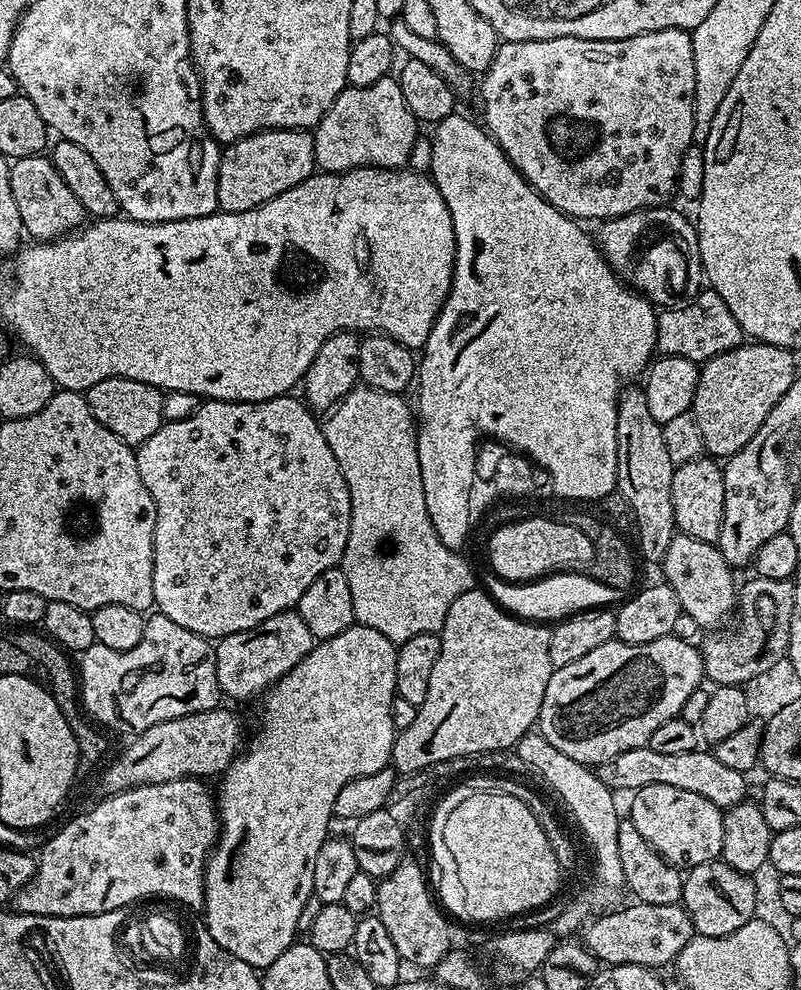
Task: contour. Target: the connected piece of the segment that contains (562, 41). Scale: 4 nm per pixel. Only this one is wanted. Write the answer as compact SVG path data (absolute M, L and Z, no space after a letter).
M667 28L657 32L643 32L621 40L587 40L563 36L549 40L509 40L501 43L494 54L494 62L478 80L480 104L484 107L483 127L496 144L504 151L506 158L520 171L528 185L546 202L577 221L596 220L603 222L637 212L643 208L658 208L669 203L676 179L680 176L680 163L688 148L693 147L694 134L694 46L691 31L683 28Z

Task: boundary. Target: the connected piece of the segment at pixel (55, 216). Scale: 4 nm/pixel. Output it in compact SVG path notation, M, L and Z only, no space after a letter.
M47 155L27 156L15 161L9 167L8 177L10 178L10 194L14 194L14 206L18 206L23 231L27 235L29 232L33 241L51 242L79 229L85 223L86 213L82 202L78 202L78 198L74 198L74 190L70 190L70 186L66 186L66 182L62 182L62 174L58 174L58 170L52 165L52 161Z

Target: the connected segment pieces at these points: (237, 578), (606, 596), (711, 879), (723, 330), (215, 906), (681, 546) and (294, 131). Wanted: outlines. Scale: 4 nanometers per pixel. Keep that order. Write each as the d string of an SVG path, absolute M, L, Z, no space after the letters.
M289 394L253 404L237 400L204 400L200 409L190 418L161 424L158 431L150 434L150 438L146 438L146 442L135 449L138 474L142 474L142 482L146 490L150 490L150 498L154 498L156 507L152 571L155 607L159 615L170 618L170 622L178 622L178 626L186 626L186 630L203 636L209 642L257 628L266 622L266 618L274 618L274 614L295 609L302 594L306 594L306 586L310 586L318 574L337 567L343 561L346 540L350 538L350 490L346 486L346 478L342 478L334 450L330 450L330 442L326 442L326 434L317 413L303 399L295 400L294 397Z
M591 574L560 576L560 580L547 580L529 588L508 588L497 580L487 579L486 591L501 608L514 616L533 622L559 622L566 616L583 612L585 608L612 606L617 603L616 596L618 596L617 589L606 586Z
M717 858L687 869L683 873L682 903L688 911L697 936L734 934L738 926L746 926L756 915L756 884L751 875L734 870Z
M711 290L701 291L695 300L676 308L665 308L656 318L656 352L662 356L690 358L698 365L726 350L734 350L745 343L746 337L738 318L730 314L730 306Z
M353 623L352 627L342 630L329 640L313 643L310 654L294 666L283 676L277 684L265 691L262 697L264 703L264 721L260 724L260 733L251 740L241 751L240 755L232 761L232 765L223 773L218 788L218 815L220 818L220 835L216 838L216 846L212 855L208 857L208 864L204 867L204 915L203 923L206 925L210 938L222 946L234 958L242 958L251 968L263 970L282 954L297 939L300 932L300 919L302 910L308 900L313 899L312 887L314 886L314 858L318 858L318 850L322 850L324 841L329 839L328 823L334 820L332 807L338 798L338 790L346 786L354 778L362 778L366 774L378 774L378 770L389 767L392 758L392 747L396 741L396 727L390 718L392 702L396 699L396 650L397 645L386 638L386 634L378 634L365 624Z
M683 534L673 536L670 550L666 550L662 561L663 579L678 594L681 613L688 616L703 630L712 630L728 615L733 615L738 604L738 584L732 581L734 570L722 558L715 544L707 544L698 538L690 538Z
M267 128L265 132L255 132L253 136L247 136L227 145L220 153L220 165L218 166L219 211L254 210L254 206L262 206L262 202L270 202L270 198L290 190L290 186L298 186L298 182L306 182L306 178L310 178L316 171L314 138L311 131L298 128Z

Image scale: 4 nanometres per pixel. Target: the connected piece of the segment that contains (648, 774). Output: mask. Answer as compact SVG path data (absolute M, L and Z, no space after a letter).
M647 746L626 750L618 754L615 760L603 765L598 775L613 789L637 789L642 786L657 784L658 786L678 786L678 790L690 790L690 794L702 794L714 806L721 810L734 807L749 795L745 773L733 770L718 762L718 758L711 751L697 750L686 754L658 754L658 750L650 750Z

